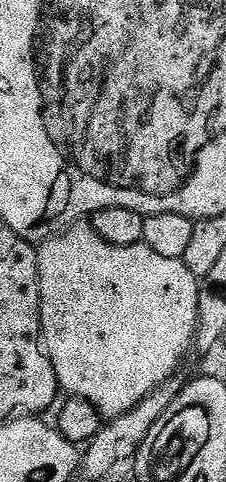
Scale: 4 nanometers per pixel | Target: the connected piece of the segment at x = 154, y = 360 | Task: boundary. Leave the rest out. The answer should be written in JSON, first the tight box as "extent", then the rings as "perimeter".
{"extent":[39,224,200,419],"perimeter":[[[77,224],[53,234],[39,247],[40,255],[40,336],[48,359],[54,364],[56,378],[60,382],[60,389],[65,395],[88,401],[105,419],[117,418],[130,408],[139,404],[149,392],[158,388],[162,382],[173,377],[184,358],[184,353],[190,350],[194,342],[194,323],[198,318],[198,300],[200,299],[200,282],[186,268],[186,264],[179,258],[158,256],[149,246],[119,246],[106,244],[98,232],[92,230],[91,225]]]}

